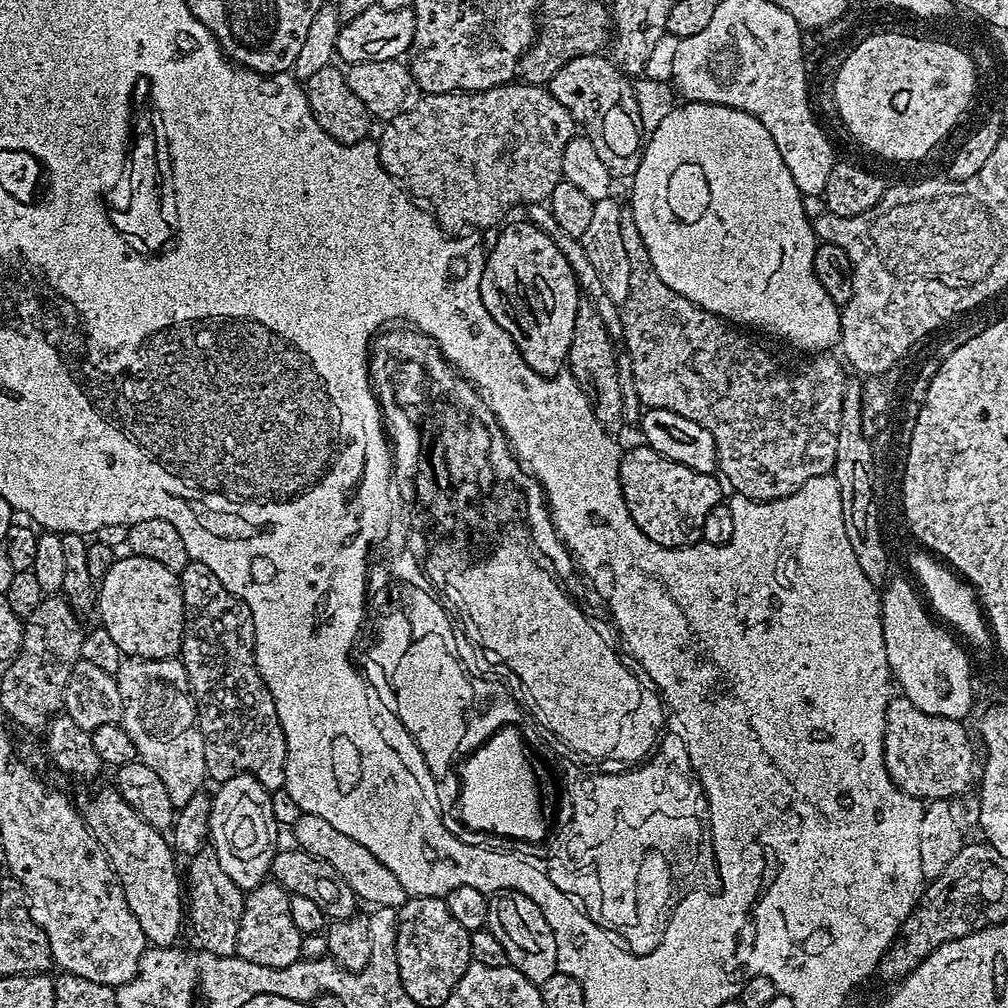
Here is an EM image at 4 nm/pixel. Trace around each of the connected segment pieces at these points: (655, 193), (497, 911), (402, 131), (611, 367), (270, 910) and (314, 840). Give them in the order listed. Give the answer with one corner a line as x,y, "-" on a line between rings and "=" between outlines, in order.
699,102
681,103
674,107
659,123
658,128
647,137
640,154
640,165
631,176
630,184
632,184
630,207
634,222
638,226
638,234
642,234
646,250
650,250
650,262
654,262
654,270
658,270
662,282
666,282
670,290
678,290
682,298
690,298
690,302
702,306
702,310
721,316
733,326
743,326
745,329
757,328
758,331
769,332
780,340
789,340
794,347
801,348
804,354
824,354
837,347
840,339
841,309
816,277
814,254
818,241
813,221
810,216
808,220
808,212
804,209
805,197
800,195
798,186
794,186
794,177
786,167
786,162
782,162
782,154
778,154
778,146
774,146
770,130
766,130
766,126
758,122
758,118
742,110
734,110
730,106
=
506,892
496,899
489,907
486,926
505,947
509,965
539,986
544,980
559,971
560,948
554,939
553,928
547,925
546,917
542,915
542,910
538,908
538,905
521,892
=
513,82
494,86
490,90
481,92
433,92
421,95
420,100
414,106
414,110
406,110
406,114
398,114
394,119
383,125
384,133
378,136
380,146
380,162
390,173
392,179
397,181
407,195
421,205
427,206
435,216
437,224
449,234
464,234
469,230
483,230
495,228
499,221
511,208
519,204
536,204
547,201
548,195
558,186
562,179
562,150
578,135
578,125
570,110
562,106
549,94
547,87
539,84
526,84
=
587,298
581,299
574,318
574,338
570,338
566,368
592,403
598,422
602,422
606,430
616,430
612,428
624,420
624,388
620,385
620,364
616,361
615,346
617,348
595,306
=
265,882
251,889
245,895
242,910
242,926
238,930
236,955
246,958
246,962
258,962
258,966
290,966
301,959
300,931
294,926
294,918
290,916
292,896
282,885
=
305,812
294,826
294,832
296,832
295,843
314,858
330,862
330,866
334,866
334,870
338,870
338,874
346,878
350,890
354,890
354,894
363,903
364,900
372,904
371,906
396,906
401,903
402,889
398,878
390,870
386,870
386,866
382,866
382,862
378,862
378,858
374,858
374,854
370,854
370,850
366,850
362,842
354,842
354,838
342,834
342,830
330,826
326,818
318,818

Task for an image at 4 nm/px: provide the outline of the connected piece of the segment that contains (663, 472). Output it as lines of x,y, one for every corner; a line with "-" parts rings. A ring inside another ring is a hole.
639,447
632,448
629,452
627,449
620,457
620,485
624,501
630,510
630,518
634,518
638,530
642,530
646,538
667,548
683,548
689,542
699,541
702,537
702,526
706,522
706,514
710,514
714,506
722,503
721,481
711,472
690,470
690,466
682,466
678,462
667,460
652,448

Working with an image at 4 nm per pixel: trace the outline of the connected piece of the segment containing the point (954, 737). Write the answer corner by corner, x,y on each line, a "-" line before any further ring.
903,694
893,695
888,704
884,761
900,789
921,802
952,800
978,780
978,760
972,736
958,720
918,710

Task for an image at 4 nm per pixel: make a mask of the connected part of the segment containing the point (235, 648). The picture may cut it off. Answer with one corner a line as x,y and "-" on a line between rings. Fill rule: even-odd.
205,564
196,568
196,600
184,600
184,641
180,643
179,655
188,675
188,687
196,699
196,719
200,721
200,733
204,736
209,777
223,782
235,776
255,774
265,788
283,789
288,750
284,746
284,731
274,698
256,665
252,615
239,598
218,582
218,574

